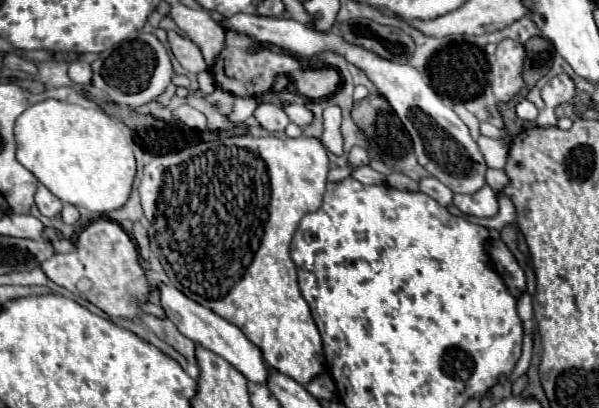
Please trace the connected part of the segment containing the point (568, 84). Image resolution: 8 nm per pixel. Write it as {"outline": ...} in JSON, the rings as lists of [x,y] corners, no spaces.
{"outline":[[[559,73],[555,75],[543,89],[541,89],[541,97],[543,101],[547,103],[547,107],[555,107],[555,105],[561,105],[561,103],[567,103],[575,97],[577,89],[575,89],[575,83],[569,75],[565,73]]]}

